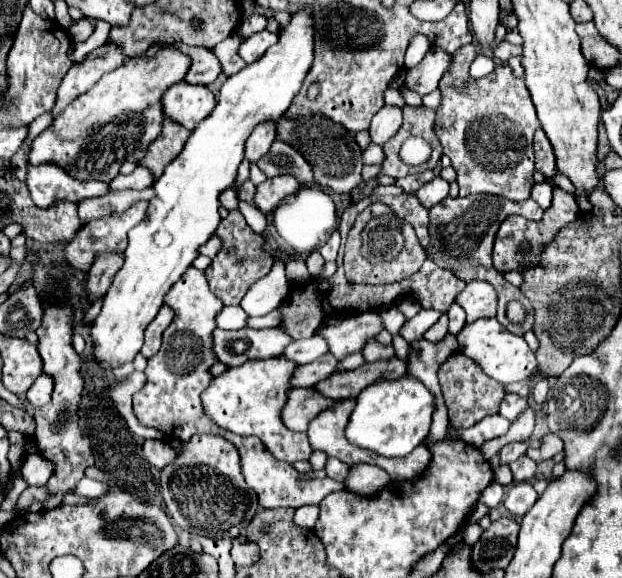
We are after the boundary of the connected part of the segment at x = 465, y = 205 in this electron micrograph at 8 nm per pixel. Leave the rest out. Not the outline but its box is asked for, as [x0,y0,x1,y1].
[428,194,544,336]

